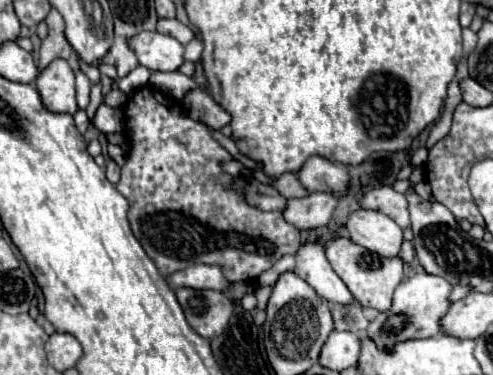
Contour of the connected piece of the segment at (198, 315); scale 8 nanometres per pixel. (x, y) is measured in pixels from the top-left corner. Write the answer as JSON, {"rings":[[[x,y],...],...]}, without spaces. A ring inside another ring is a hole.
{"rings":[[[178,288],[176,298],[186,314],[188,324],[202,336],[212,340],[220,336],[234,312],[232,300],[216,290]]]}

